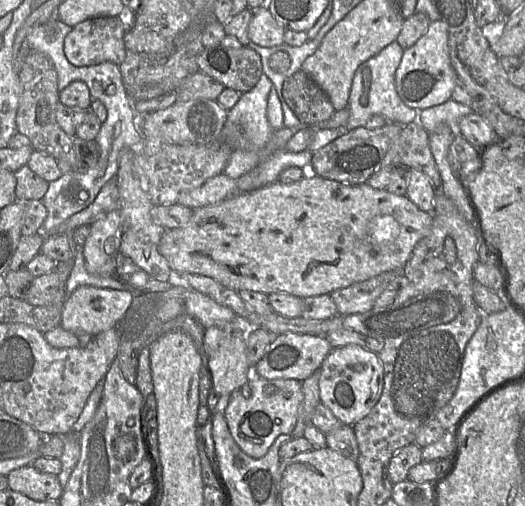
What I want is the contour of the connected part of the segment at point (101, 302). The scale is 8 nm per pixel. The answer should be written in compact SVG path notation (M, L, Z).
M80 286L72 294L67 296L63 310L61 327L76 335L84 332L95 336L114 328L125 315L132 302L130 291L97 288L94 286Z

